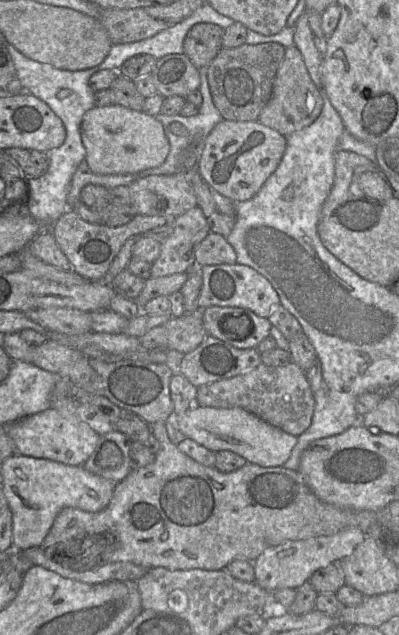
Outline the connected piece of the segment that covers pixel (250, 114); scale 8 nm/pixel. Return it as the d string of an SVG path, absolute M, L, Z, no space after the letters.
M244 43L235 48L221 48L206 68L212 100L224 120L256 121L272 96L273 83L284 58L285 47L279 43Z

